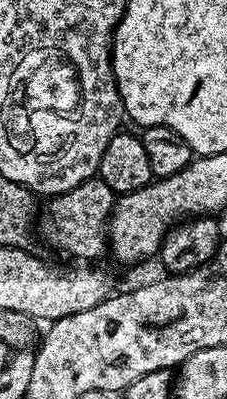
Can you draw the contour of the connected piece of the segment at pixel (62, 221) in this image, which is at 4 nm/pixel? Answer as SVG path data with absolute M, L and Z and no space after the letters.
M98 176L88 178L87 181L77 184L64 194L54 195L47 206L47 211L42 211L41 222L43 218L43 234L59 250L64 250L67 254L72 254L75 258L99 258L109 246L109 219L111 211L117 201L117 196Z

